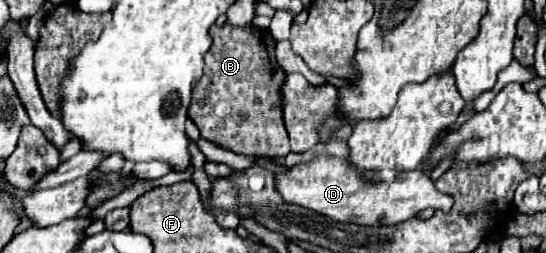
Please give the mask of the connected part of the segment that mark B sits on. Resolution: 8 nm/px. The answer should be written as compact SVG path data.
M252 25L246 27L212 27L210 29L212 47L204 55L204 75L192 89L192 105L188 109L190 119L198 125L200 137L222 145L234 153L242 155L262 155L262 157L286 157L290 153L288 133L282 121L282 101L280 101L280 87L284 83L284 71L278 67L274 59L274 45L268 29L258 29Z

